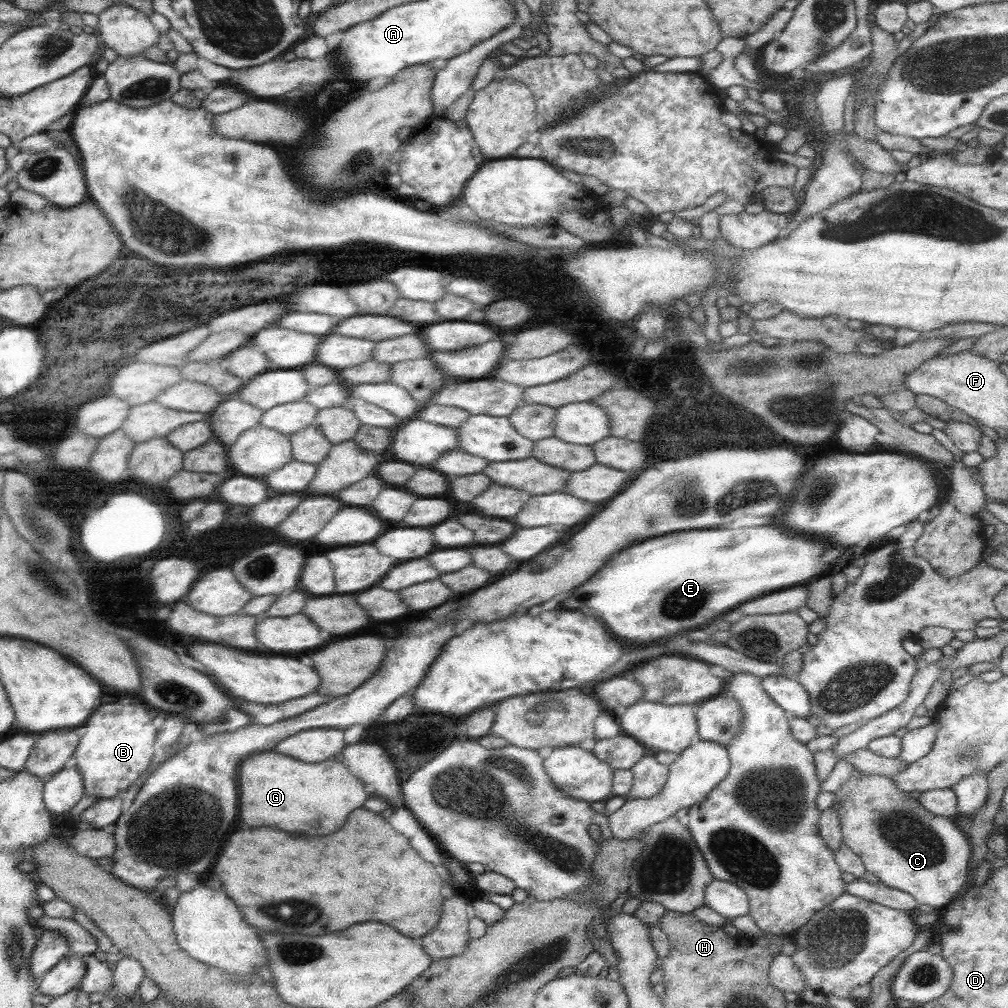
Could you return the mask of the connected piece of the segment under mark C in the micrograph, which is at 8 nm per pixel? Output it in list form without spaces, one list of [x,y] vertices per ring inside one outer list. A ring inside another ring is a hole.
[[[856,773],[835,792],[841,842],[861,859],[864,870],[888,888],[909,894],[916,905],[945,908],[963,888],[970,862],[970,842],[952,818],[927,812],[917,800],[897,790],[890,778]]]

